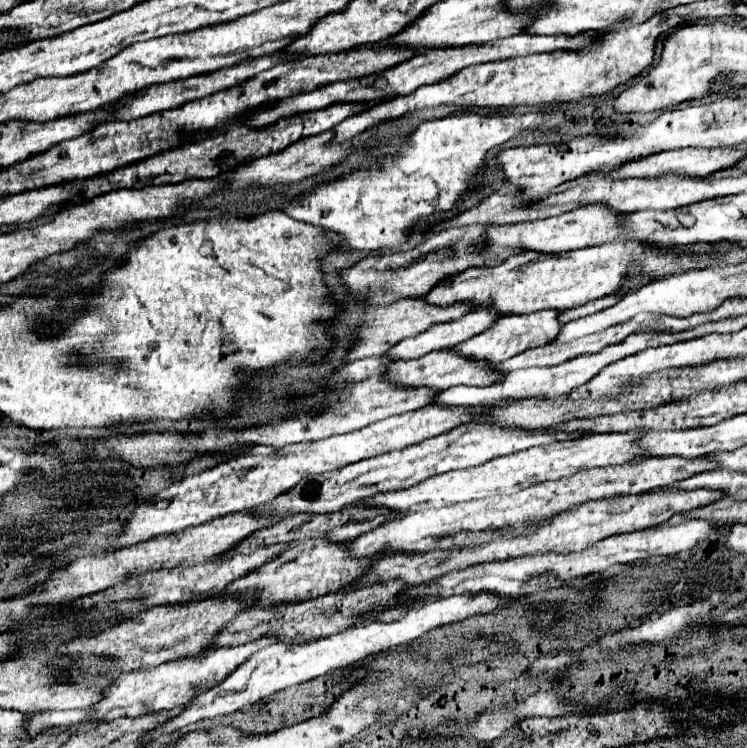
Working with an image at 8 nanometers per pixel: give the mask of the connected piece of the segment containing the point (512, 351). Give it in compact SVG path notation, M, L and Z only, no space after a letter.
M539 310L533 314L511 314L499 318L491 330L485 330L483 334L477 334L463 344L455 346L455 350L467 358L487 358L491 362L505 362L507 358L513 358L515 354L521 354L523 350L535 348L535 346L545 346L557 340L561 332L561 322L559 322L559 310Z

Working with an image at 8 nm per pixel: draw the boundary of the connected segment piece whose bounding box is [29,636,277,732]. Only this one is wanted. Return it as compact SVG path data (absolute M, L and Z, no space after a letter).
M261 636L257 640L239 644L239 646L217 646L217 648L207 648L197 656L187 656L187 658L177 658L171 662L163 662L155 668L143 668L143 670L131 670L127 674L121 674L107 690L105 690L105 698L101 698L97 704L83 708L83 710L59 710L59 712L45 712L35 716L29 722L29 730L35 732L39 728L45 726L57 726L57 724L75 724L75 722L83 722L91 716L101 718L101 720L115 720L121 716L143 716L143 714L151 714L151 712L159 712L159 710L167 710L167 708L175 708L175 706L183 706L187 702L191 702L195 696L199 696L203 690L209 690L211 686L217 686L221 680L225 680L231 672L235 672L251 654L255 654L257 650L275 644L277 638L275 636Z

